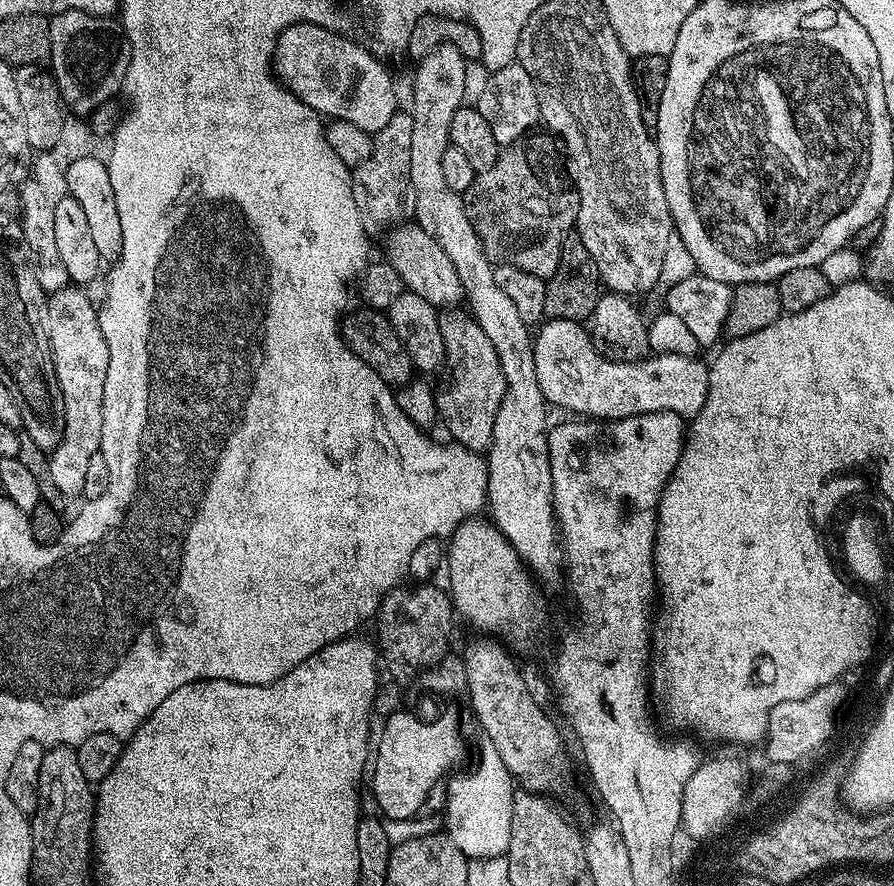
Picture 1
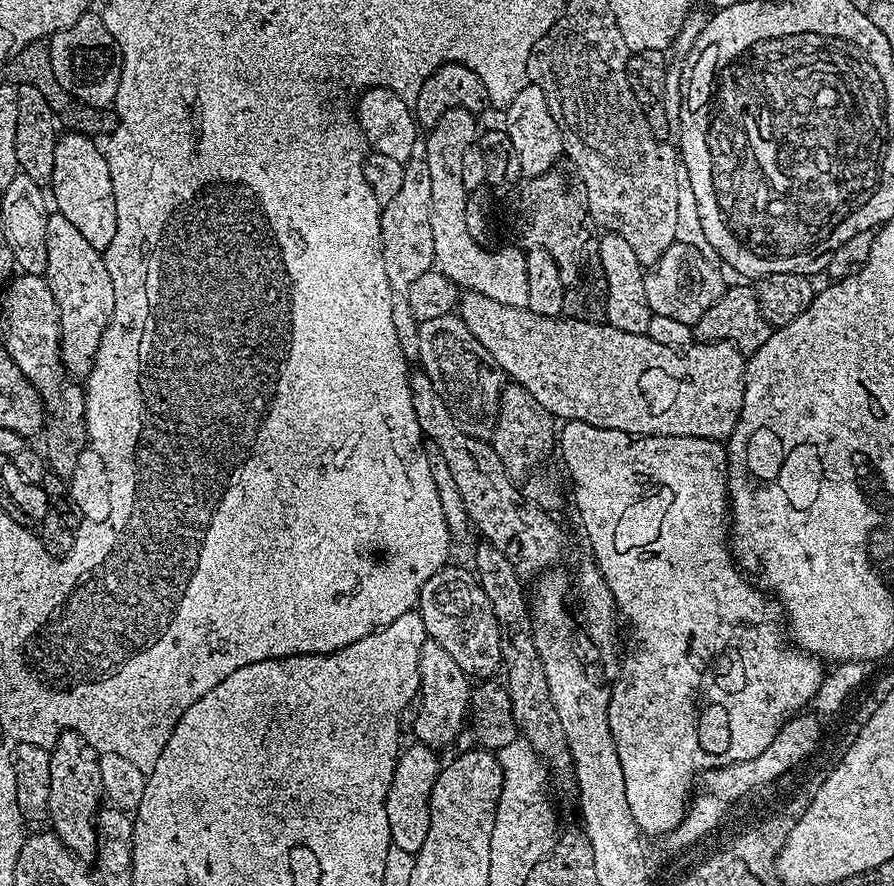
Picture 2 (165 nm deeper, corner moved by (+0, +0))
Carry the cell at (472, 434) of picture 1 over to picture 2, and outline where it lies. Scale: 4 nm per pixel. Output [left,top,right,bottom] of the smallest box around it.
[458,291,746,441]

